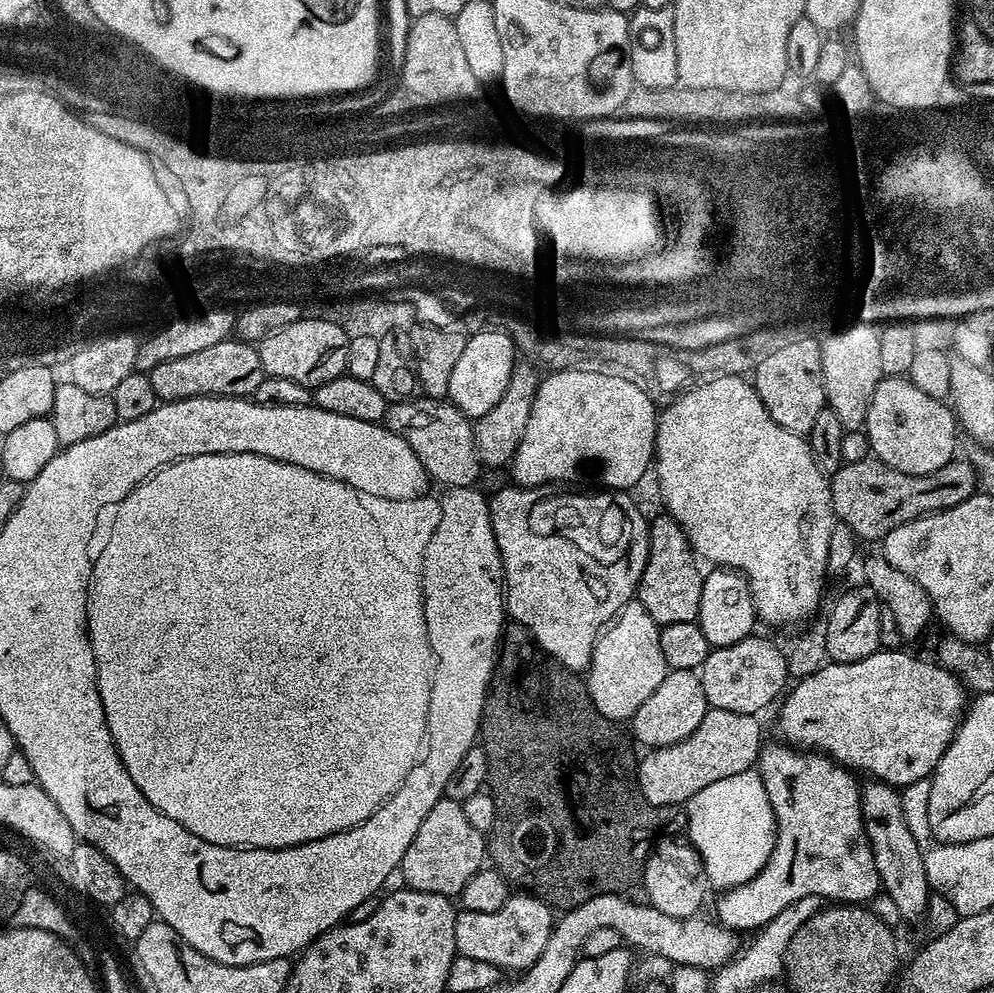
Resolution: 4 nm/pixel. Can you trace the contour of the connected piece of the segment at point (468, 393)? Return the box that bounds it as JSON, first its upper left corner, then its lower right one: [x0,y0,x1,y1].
[447,333,518,418]

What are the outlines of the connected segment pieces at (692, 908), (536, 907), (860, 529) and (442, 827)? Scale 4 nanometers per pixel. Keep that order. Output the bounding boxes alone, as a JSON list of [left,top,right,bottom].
[[643,838,710,920],[454,894,553,974],[830,458,978,542],[398,798,485,898]]

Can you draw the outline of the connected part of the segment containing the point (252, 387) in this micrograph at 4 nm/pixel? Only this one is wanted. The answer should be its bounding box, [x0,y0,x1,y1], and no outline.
[148,338,266,401]

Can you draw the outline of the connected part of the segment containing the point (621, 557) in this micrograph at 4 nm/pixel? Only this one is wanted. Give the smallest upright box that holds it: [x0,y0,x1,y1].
[488,486,649,674]

